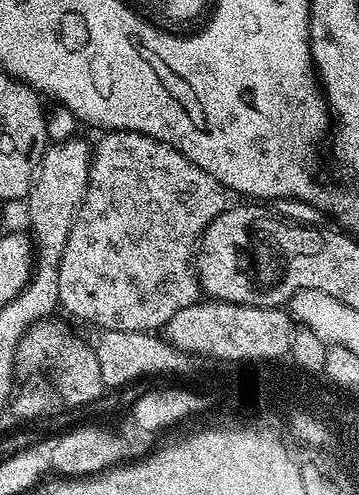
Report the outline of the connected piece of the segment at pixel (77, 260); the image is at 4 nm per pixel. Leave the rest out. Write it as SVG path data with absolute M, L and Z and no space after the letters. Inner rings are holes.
M114 129L103 134L104 137L92 149L92 164L88 166L88 190L84 196L84 202L76 212L74 223L70 227L70 239L66 239L66 251L62 253L60 270L58 271L58 295L60 296L59 308L65 309L72 317L85 321L88 325L97 325L100 331L112 330L114 332L144 332L163 330L168 319L173 318L182 307L188 307L201 300L202 281L192 270L192 252L196 249L196 240L204 233L204 228L215 222L216 216L223 213L226 208L224 186L210 175L210 171L202 171L198 163L186 159L174 147L162 143L153 137L147 137L134 131L122 131Z

